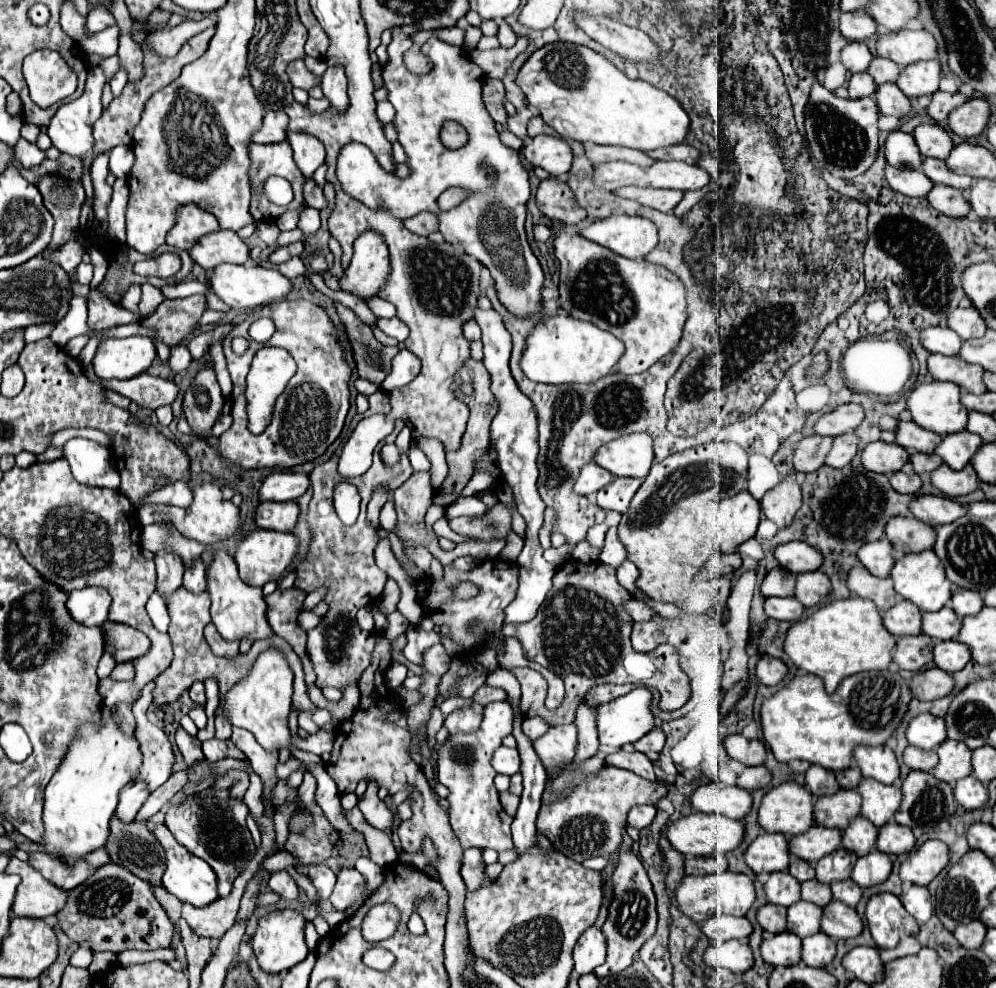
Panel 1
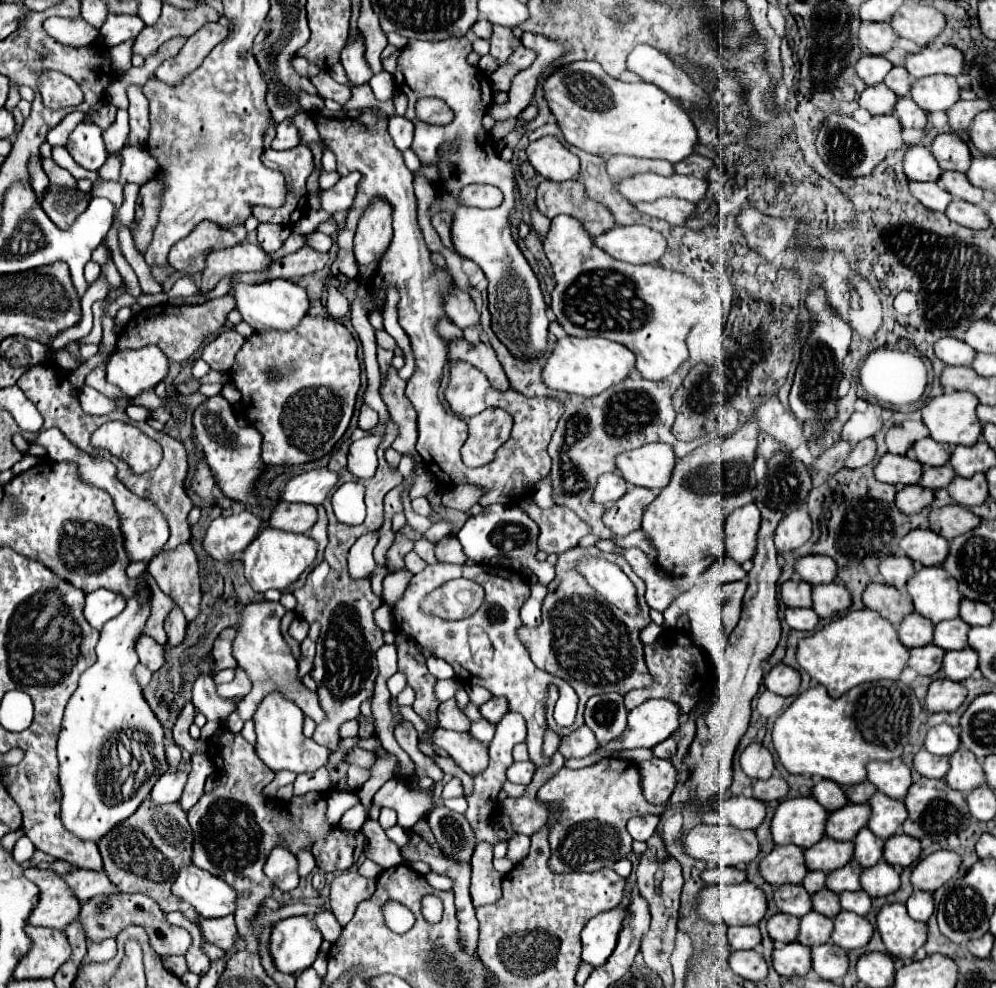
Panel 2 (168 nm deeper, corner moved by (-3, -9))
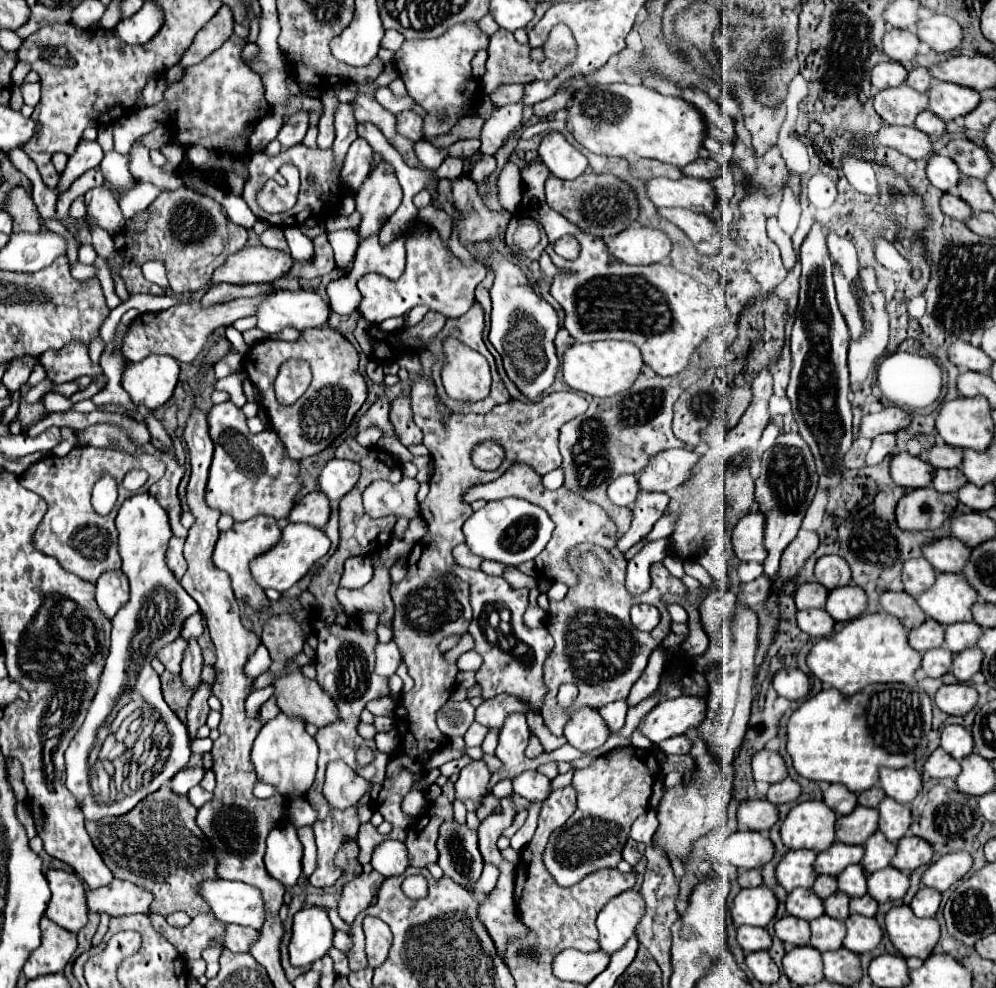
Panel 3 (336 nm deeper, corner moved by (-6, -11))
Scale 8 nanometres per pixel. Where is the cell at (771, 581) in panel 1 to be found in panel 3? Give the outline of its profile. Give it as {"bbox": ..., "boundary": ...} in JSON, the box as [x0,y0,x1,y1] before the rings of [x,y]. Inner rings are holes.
{"bbox":[794,583,830,609],"boundary":[[[804,583],[796,589],[794,601],[798,609],[824,609],[828,593],[830,591],[820,583]]]}

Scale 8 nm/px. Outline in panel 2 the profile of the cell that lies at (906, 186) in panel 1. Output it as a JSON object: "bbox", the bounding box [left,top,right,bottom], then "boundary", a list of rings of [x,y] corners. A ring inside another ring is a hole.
{"bbox":[909,181,951,211],"boundary":[[[909,181],[909,191],[921,205],[933,211],[945,211],[951,201],[951,195],[939,187],[939,183],[915,183]]]}

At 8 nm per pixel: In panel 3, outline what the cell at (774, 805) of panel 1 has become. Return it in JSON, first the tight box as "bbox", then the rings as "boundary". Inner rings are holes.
{"bbox":[782,801,836,851],"boundary":[[[804,801],[790,809],[782,823],[782,841],[788,849],[826,851],[834,841],[836,813],[822,801]]]}

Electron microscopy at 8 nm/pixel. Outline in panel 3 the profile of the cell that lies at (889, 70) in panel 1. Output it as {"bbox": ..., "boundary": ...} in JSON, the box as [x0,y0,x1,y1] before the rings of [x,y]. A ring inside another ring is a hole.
{"bbox":[906,67,932,93],"boundary":[[[926,67],[912,69],[906,79],[906,85],[914,87],[916,91],[922,91],[922,93],[930,87],[930,83],[932,83],[932,75],[930,75],[930,69],[926,69]]]}

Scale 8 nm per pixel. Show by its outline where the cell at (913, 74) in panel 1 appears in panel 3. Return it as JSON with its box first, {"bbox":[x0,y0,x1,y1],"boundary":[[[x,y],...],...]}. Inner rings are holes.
{"bbox":[928,81,980,121],"boundary":[[[934,81],[928,89],[930,99],[930,111],[936,113],[944,121],[952,121],[956,117],[964,117],[980,103],[980,93],[974,89],[966,89],[962,85],[946,83],[946,81]]]}

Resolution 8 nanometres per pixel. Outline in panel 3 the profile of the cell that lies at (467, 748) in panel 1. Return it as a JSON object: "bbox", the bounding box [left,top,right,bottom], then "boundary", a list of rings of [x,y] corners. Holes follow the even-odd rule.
{"bbox":[490,713,542,787],"boundary":[[[524,713],[508,715],[500,729],[500,739],[498,739],[498,747],[496,747],[496,757],[500,757],[504,767],[500,773],[492,775],[490,787],[494,787],[494,783],[500,779],[512,779],[518,773],[536,769],[540,765],[542,759],[528,759],[524,755],[528,739],[530,739],[530,729],[526,725]]]}

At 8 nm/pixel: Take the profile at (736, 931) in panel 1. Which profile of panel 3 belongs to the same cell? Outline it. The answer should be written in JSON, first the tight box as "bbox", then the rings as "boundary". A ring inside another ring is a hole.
{"bbox":[736,927,772,953],"boundary":[[[738,927],[736,939],[740,943],[740,947],[744,949],[744,953],[752,953],[752,951],[764,951],[772,947],[772,939],[770,933],[762,927]]]}

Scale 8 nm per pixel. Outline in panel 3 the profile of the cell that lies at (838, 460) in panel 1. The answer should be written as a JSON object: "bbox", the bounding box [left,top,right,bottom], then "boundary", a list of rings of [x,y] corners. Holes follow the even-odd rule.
{"bbox":[866,433,896,465],"boundary":[[[884,433],[872,439],[872,447],[866,455],[866,465],[878,465],[886,455],[892,453],[896,445],[896,433]]]}

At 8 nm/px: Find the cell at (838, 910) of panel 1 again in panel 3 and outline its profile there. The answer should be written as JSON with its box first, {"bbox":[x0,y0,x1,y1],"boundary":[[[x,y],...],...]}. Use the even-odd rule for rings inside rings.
{"bbox":[844,913,882,955],"boundary":[[[852,913],[846,919],[846,929],[848,929],[848,935],[844,939],[844,947],[858,955],[876,949],[878,943],[882,941],[882,929],[876,923],[876,919]]]}

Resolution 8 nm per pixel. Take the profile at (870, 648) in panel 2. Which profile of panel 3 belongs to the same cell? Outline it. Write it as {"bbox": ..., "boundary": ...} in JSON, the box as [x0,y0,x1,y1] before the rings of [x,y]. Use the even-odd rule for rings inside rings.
{"bbox":[808,613,920,697],"boundary":[[[864,613],[848,621],[838,633],[822,637],[808,655],[810,671],[826,685],[850,697],[870,683],[912,683],[920,667],[920,653],[908,645],[908,633],[890,613]]]}

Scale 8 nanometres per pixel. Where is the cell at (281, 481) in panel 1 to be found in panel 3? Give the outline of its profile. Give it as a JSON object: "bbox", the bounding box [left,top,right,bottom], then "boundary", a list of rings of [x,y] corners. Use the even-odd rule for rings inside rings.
{"bbox":[318,459,360,499],"boundary":[[[332,459],[322,469],[318,479],[320,491],[328,495],[328,499],[342,499],[358,481],[360,465],[348,459]]]}

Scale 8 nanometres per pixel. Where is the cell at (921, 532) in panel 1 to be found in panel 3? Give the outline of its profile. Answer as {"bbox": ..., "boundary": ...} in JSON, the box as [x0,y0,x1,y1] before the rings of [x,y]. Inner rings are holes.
{"bbox":[924,537,970,573],"boundary":[[[944,537],[924,545],[924,557],[940,573],[960,573],[962,565],[966,565],[966,557],[970,557],[970,547],[962,545],[956,537]]]}

